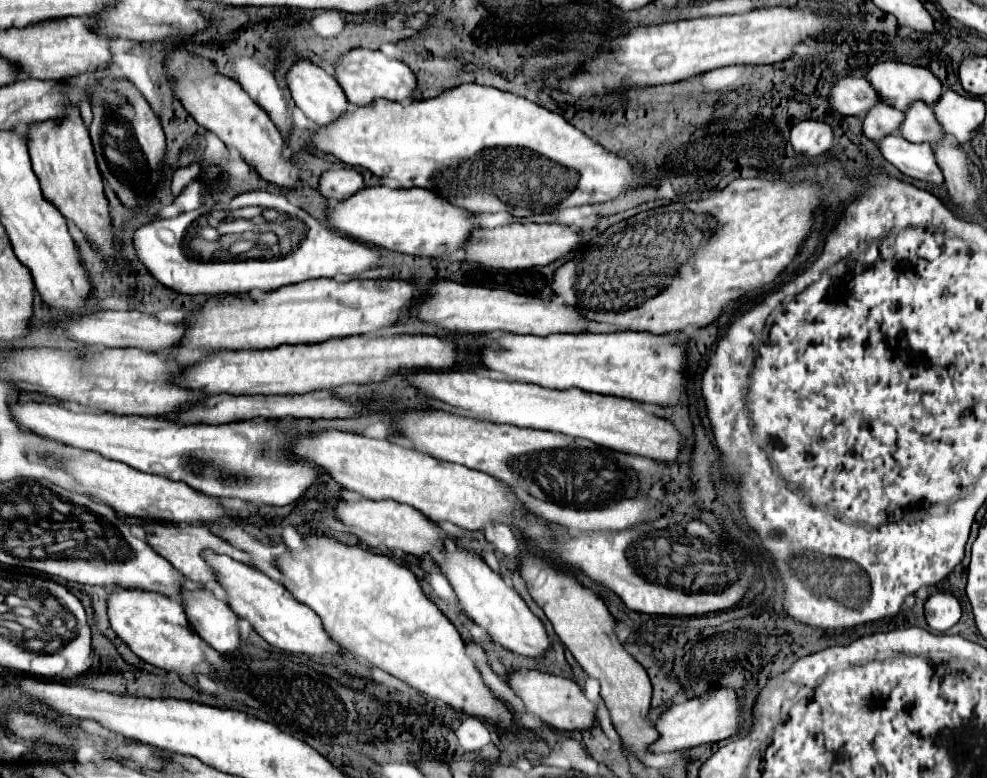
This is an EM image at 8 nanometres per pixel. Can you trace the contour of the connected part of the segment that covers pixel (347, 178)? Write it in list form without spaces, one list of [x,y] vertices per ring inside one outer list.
[[[337,168],[337,170],[327,170],[319,178],[319,192],[327,200],[345,200],[351,194],[355,194],[363,186],[363,178],[357,170],[353,168]]]

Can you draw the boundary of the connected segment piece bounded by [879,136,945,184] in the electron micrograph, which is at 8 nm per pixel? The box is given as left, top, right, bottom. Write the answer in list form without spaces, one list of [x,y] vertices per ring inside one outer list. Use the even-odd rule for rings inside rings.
[[[887,136],[879,142],[879,150],[895,168],[905,176],[911,176],[921,182],[943,184],[943,172],[937,166],[933,148],[929,144],[913,144],[903,136]]]

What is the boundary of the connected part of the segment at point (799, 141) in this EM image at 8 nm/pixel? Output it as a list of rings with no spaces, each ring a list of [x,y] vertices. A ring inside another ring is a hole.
[[[805,120],[793,126],[791,146],[795,152],[807,156],[819,156],[833,148],[833,128],[825,122]]]

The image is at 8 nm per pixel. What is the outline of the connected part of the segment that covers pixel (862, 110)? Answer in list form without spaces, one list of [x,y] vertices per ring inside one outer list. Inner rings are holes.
[[[865,76],[861,78],[841,78],[831,90],[831,106],[847,116],[863,116],[877,102],[879,96]]]

